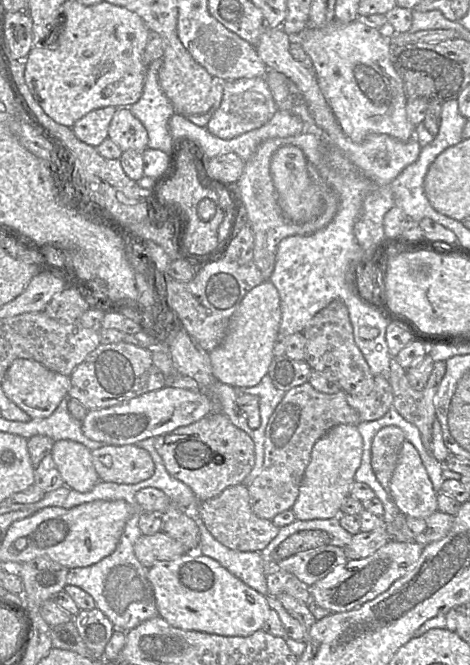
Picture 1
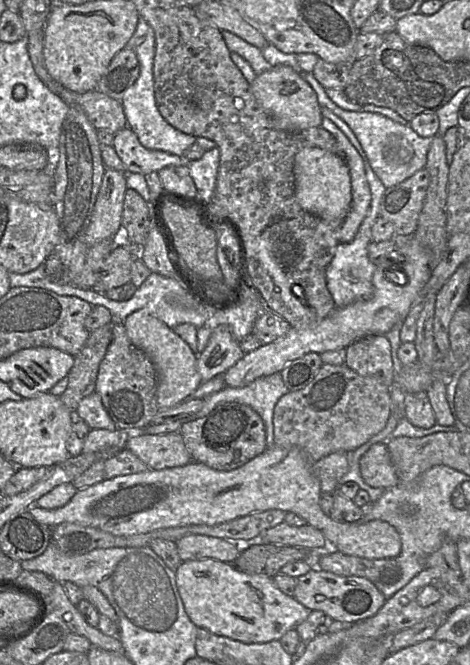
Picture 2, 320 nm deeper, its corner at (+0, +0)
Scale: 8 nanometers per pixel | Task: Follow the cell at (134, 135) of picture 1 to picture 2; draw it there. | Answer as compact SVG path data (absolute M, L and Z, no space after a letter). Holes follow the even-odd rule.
M128 126L114 135L112 147L126 170L137 174L146 175L168 166L185 164L180 156L143 147Z

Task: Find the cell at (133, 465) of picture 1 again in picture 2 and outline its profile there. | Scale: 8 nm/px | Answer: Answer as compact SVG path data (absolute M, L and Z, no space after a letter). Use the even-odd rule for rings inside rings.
M179 431L133 435L127 440L125 448L153 470L179 467L192 461Z

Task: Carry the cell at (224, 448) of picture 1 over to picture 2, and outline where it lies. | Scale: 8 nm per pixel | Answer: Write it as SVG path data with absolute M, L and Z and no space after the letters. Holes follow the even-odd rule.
M238 402L220 404L204 417L183 422L179 432L192 461L220 471L236 469L267 448L262 418L250 406Z

